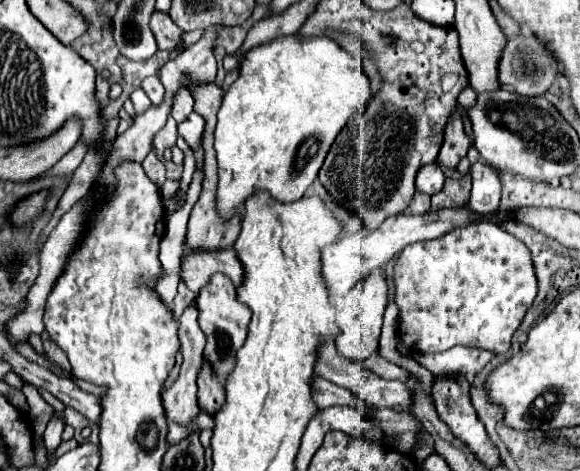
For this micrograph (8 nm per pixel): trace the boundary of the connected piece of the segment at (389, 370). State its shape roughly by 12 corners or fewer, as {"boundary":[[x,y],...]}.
{"boundary":[[378,354],[366,360],[366,368],[384,380],[410,382],[410,372]]}

